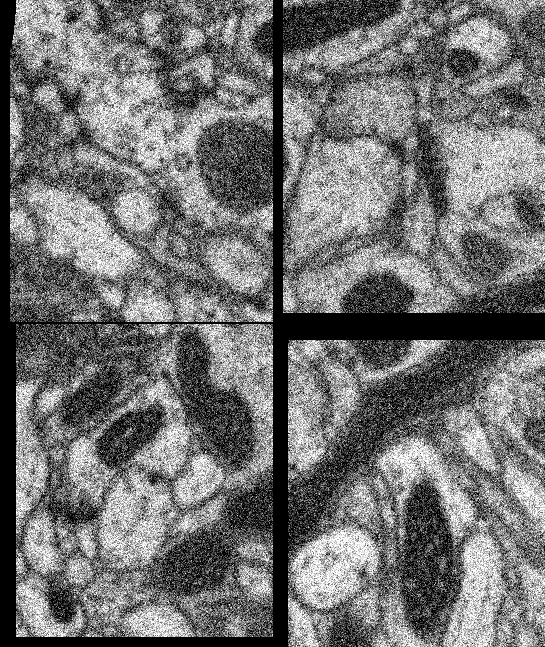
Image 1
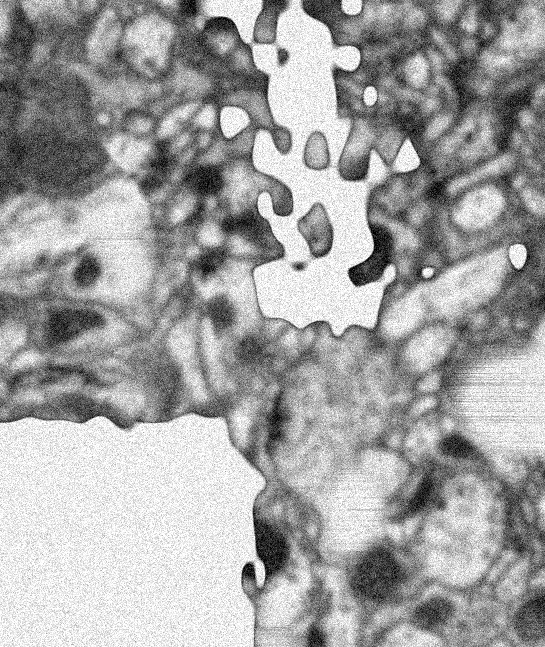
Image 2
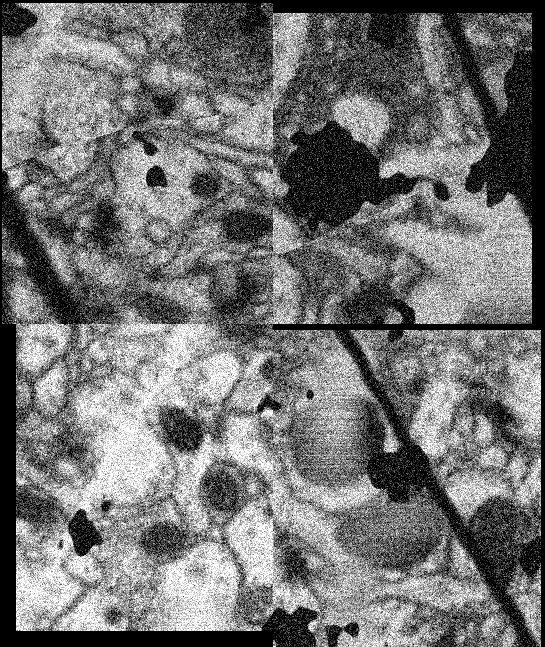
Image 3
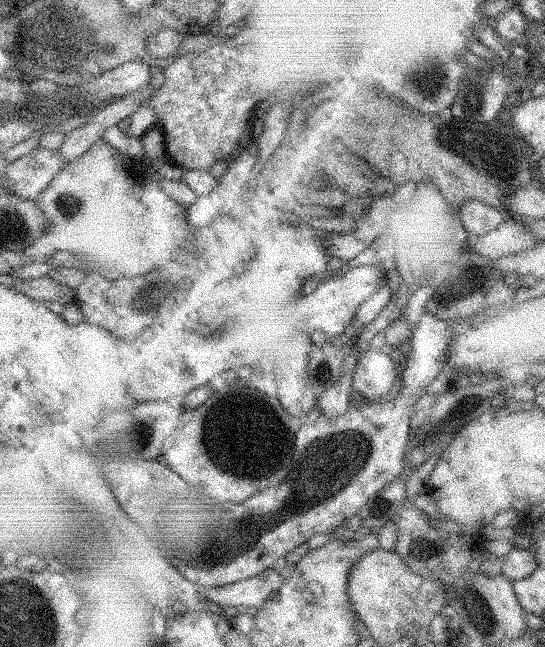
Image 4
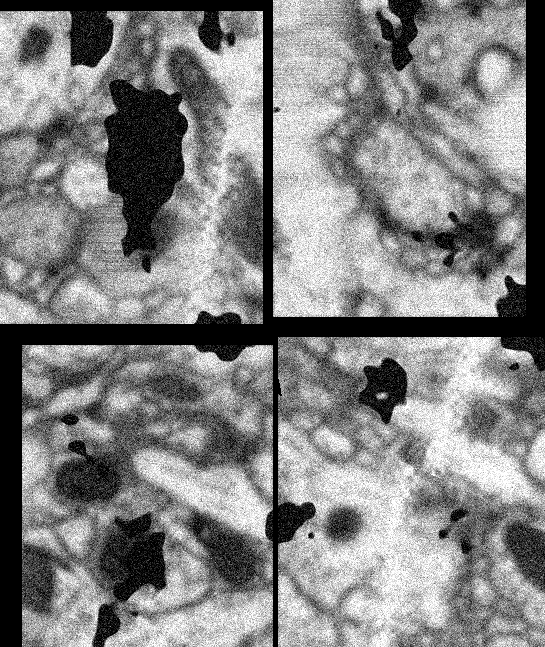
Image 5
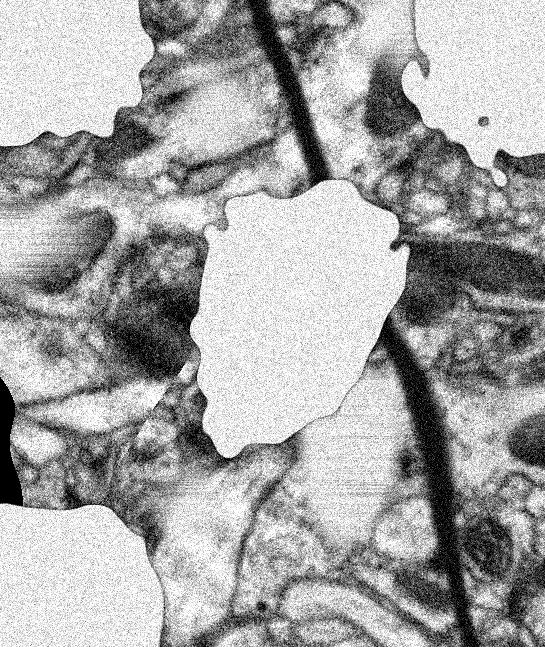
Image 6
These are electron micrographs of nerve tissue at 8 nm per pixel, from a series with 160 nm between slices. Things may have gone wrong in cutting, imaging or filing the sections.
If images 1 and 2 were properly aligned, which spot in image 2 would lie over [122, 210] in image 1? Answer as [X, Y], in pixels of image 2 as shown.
[480, 223]

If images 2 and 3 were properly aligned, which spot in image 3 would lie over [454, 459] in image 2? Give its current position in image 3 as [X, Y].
[144, 365]

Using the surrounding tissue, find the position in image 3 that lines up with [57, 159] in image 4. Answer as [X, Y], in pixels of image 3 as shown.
[220, 155]

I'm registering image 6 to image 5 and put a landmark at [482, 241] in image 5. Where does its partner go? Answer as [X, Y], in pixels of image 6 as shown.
[187, 139]

